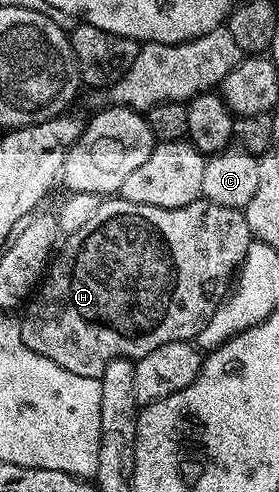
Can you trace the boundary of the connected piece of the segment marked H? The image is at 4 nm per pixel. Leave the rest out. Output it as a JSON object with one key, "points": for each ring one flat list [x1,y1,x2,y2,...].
{"points":[[119,196,105,197,100,203,98,212,94,212,94,216,90,216,90,220,86,220,86,224,82,224,82,228,78,228,78,232,67,235,65,242,68,243,65,246,63,243,59,247,58,253,51,259,34,297,27,303,29,306,28,311,24,314,24,319,22,317,19,319,18,325,22,340,26,344,26,348,54,360,54,364,66,368,66,372,74,372,78,376,99,378,100,373,106,368,106,364,110,364,115,358,135,360,146,356,146,352,154,352,154,348,162,348,162,344,195,339,196,333,209,322,221,302,228,297,230,287,234,282,234,275,244,265,244,257,253,240,252,230,248,227,243,210,214,204,203,196,196,202,186,204,186,208,150,208,146,204,130,204,130,200]]}

